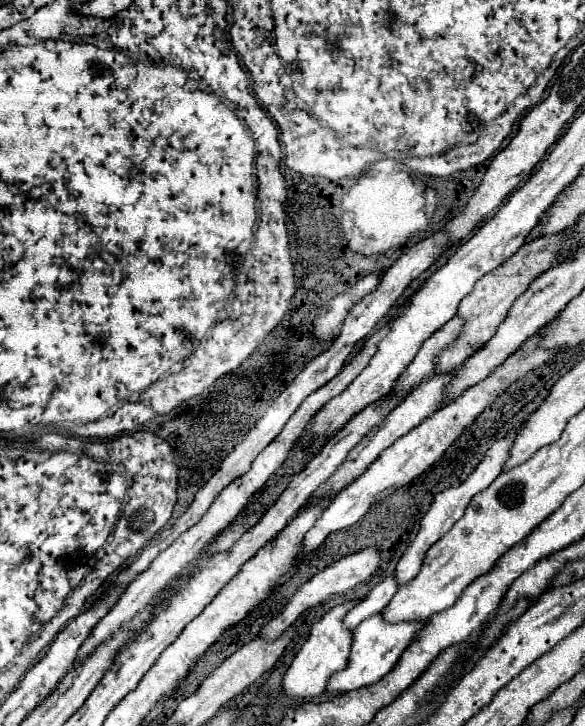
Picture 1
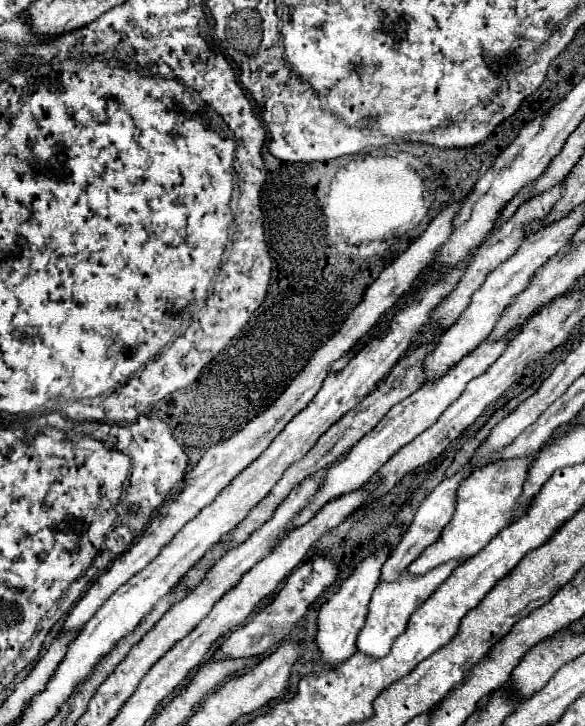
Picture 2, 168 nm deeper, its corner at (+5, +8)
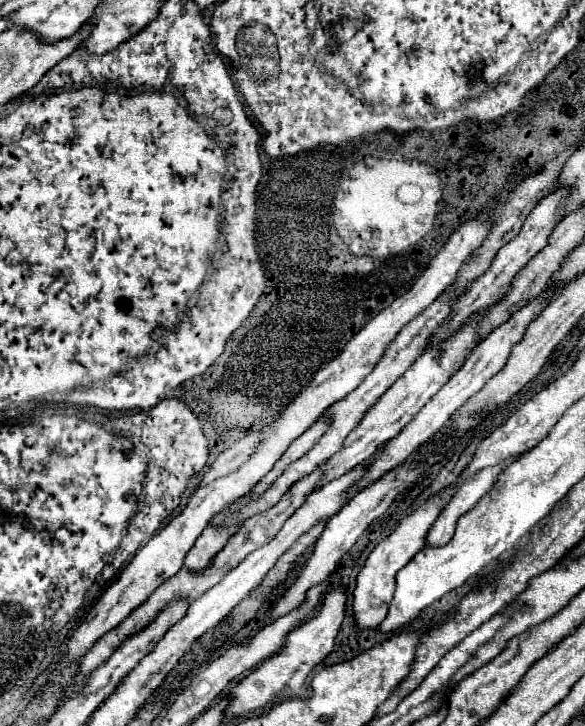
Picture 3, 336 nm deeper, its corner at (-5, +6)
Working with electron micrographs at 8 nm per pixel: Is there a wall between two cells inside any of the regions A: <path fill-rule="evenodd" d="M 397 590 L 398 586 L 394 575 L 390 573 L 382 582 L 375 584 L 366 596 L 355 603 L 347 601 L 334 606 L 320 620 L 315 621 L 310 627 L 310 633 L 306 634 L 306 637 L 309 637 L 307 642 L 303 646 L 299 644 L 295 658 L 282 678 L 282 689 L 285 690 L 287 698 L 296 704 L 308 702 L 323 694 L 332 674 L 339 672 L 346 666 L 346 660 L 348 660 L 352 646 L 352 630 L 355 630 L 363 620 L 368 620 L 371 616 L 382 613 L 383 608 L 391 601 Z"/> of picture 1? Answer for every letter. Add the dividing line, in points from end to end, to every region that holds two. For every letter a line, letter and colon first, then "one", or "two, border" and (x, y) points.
A: two, border (354, 603), (343, 619), (343, 624), (351, 631)

